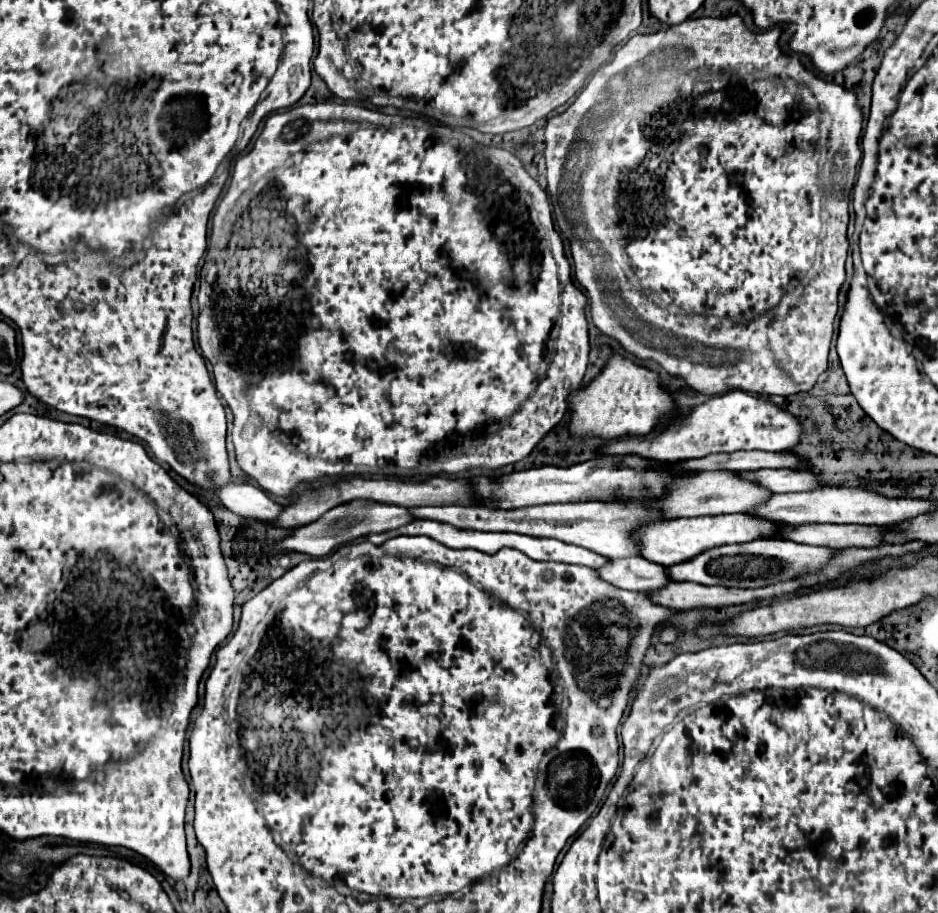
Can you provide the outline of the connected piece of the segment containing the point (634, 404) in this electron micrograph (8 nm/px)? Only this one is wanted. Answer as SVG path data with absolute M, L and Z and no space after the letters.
M612 355L602 375L598 375L598 379L594 379L586 389L578 389L570 395L570 407L570 433L582 437L596 435L602 439L646 435L654 429L662 415L676 413L672 397L658 383L658 373L638 367L620 355Z

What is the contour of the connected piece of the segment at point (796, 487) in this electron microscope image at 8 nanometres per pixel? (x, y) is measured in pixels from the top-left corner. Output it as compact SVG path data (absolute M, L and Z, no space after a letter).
M758 469L738 473L750 483L768 489L770 493L788 493L788 491L812 491L820 489L820 479L808 471L794 469Z

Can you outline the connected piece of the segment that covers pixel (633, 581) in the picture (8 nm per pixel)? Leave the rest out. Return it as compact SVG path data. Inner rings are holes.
M642 557L610 559L604 567L598 569L598 575L610 585L628 591L652 591L668 583L664 567L654 565Z

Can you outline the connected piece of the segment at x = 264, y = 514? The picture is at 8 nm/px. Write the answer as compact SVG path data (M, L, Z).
M230 483L222 487L214 487L212 493L220 499L220 503L226 509L244 517L272 521L282 511L282 505L274 503L260 487L248 483Z

